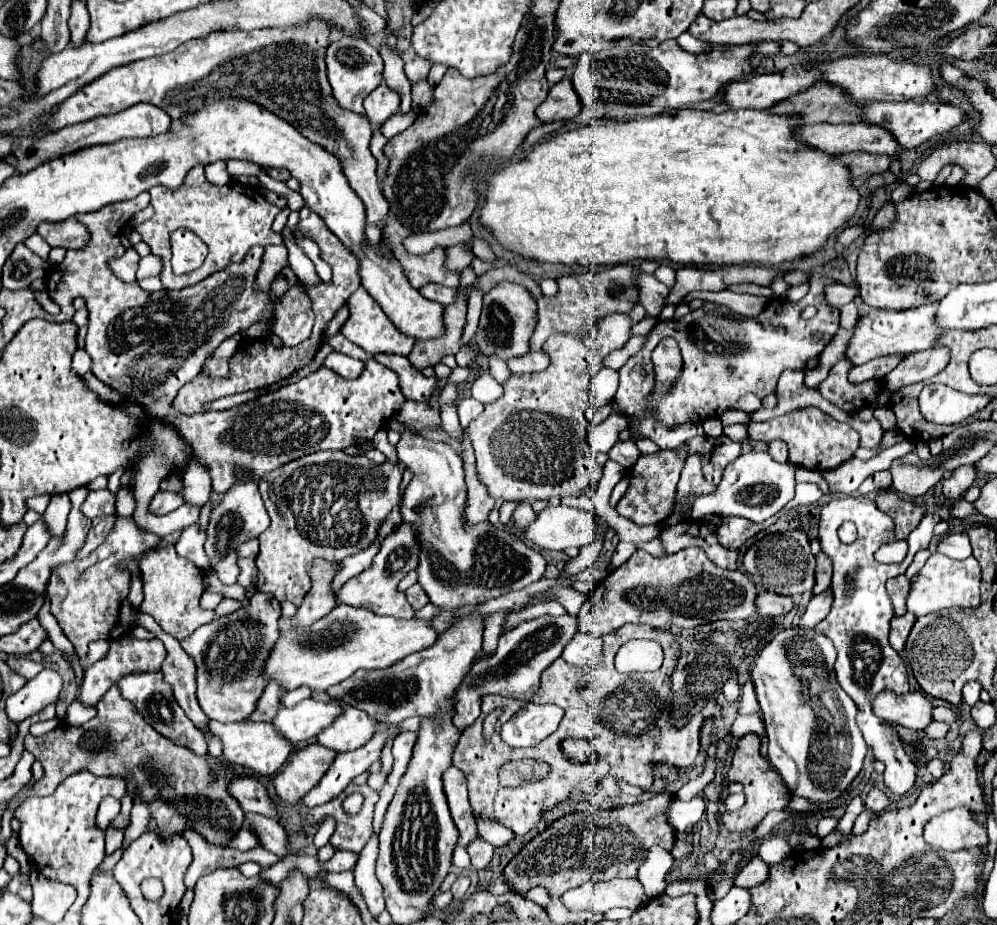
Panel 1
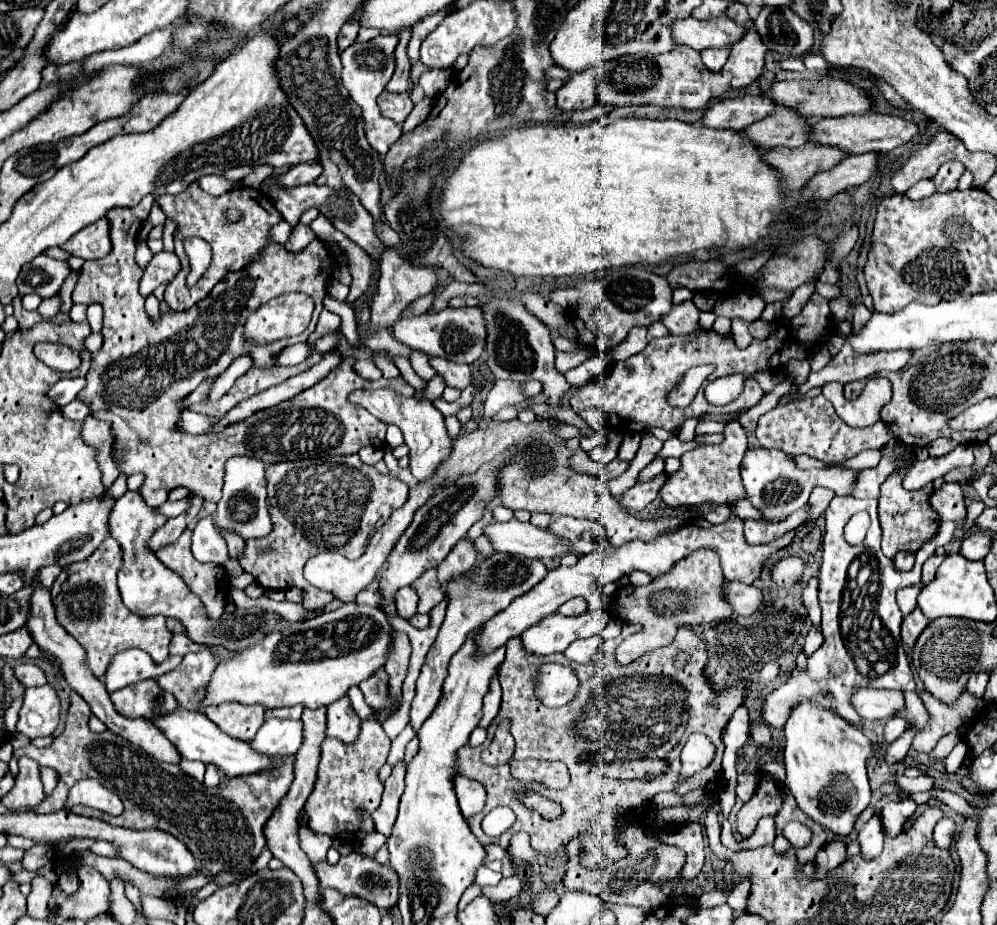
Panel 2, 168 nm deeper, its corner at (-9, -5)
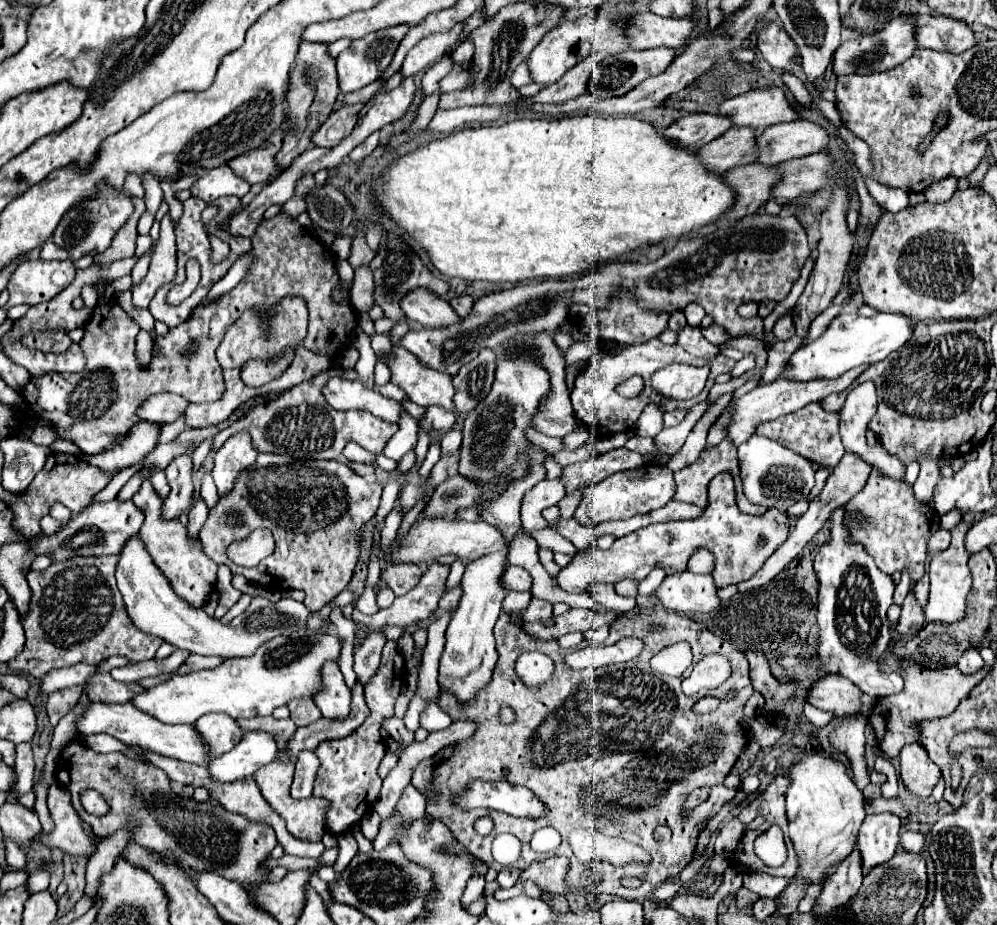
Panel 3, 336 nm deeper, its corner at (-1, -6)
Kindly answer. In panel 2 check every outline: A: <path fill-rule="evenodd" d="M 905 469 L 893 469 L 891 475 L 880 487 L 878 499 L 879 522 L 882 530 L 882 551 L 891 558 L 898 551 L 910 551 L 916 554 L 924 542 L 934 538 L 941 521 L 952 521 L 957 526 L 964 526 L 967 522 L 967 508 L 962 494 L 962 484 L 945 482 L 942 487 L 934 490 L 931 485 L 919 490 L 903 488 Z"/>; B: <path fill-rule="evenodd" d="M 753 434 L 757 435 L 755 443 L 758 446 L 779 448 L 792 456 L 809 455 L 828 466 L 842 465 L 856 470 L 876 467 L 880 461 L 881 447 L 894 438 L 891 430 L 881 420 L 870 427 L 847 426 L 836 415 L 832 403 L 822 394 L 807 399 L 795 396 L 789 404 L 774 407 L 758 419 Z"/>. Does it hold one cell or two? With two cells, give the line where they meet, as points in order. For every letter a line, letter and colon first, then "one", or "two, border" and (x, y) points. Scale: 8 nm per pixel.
A: two, border (933, 489), (929, 498), (930, 505), (941, 520)
B: two, border (879, 450), (863, 450), (841, 464)

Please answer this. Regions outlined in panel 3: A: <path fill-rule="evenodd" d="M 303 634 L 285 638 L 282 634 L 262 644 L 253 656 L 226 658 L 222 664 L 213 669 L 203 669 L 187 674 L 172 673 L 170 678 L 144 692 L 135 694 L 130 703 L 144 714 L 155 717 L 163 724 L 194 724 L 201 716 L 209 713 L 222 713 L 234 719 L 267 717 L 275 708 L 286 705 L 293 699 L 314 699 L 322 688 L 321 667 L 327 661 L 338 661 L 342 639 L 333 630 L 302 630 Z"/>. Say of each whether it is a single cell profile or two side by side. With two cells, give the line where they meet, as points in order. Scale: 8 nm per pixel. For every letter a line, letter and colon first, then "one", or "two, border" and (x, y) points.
A: one

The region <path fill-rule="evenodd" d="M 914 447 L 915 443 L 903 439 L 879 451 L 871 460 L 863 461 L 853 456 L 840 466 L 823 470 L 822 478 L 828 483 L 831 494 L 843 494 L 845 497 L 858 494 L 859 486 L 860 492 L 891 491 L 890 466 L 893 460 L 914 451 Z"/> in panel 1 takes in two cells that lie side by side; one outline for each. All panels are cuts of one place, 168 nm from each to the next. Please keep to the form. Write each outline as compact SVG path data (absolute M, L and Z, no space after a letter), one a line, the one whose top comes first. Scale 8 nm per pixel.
M903 439L902 442L879 451L871 460L863 461L853 456L840 466L823 470L822 478L828 483L831 494L843 494L845 497L858 494L858 488L866 478L878 471L890 471L893 460L914 451L914 447L915 443Z
M878 471L860 484L860 492L891 491L893 489L891 482L890 471Z

